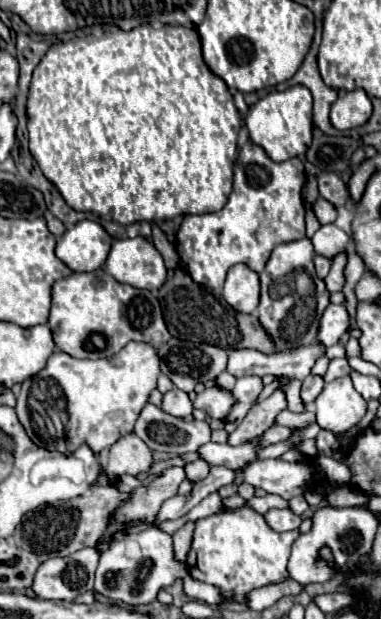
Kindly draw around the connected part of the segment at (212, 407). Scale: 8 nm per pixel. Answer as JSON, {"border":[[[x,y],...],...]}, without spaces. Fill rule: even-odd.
{"border":[[[213,386],[213,388],[205,388],[205,392],[197,394],[193,406],[201,408],[203,412],[207,412],[209,418],[227,420],[231,410],[233,410],[233,406],[235,406],[235,396],[227,388]]]}

